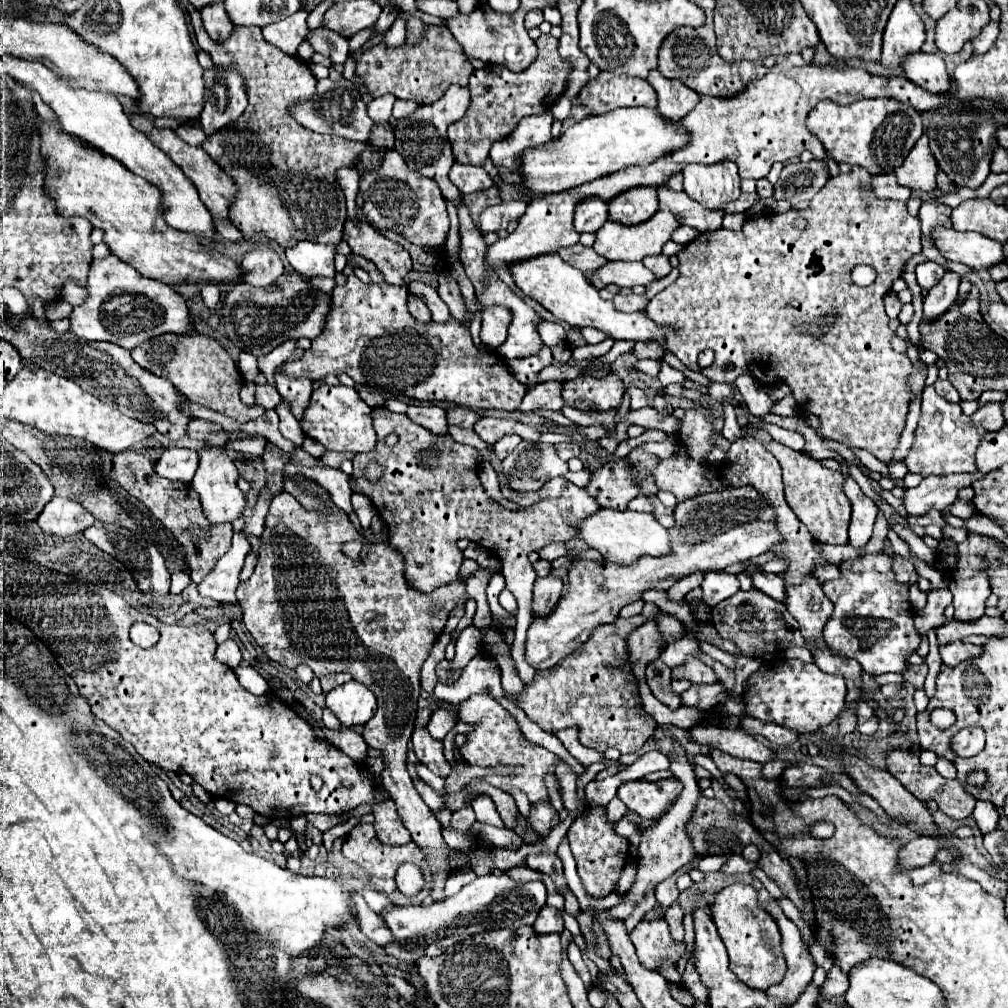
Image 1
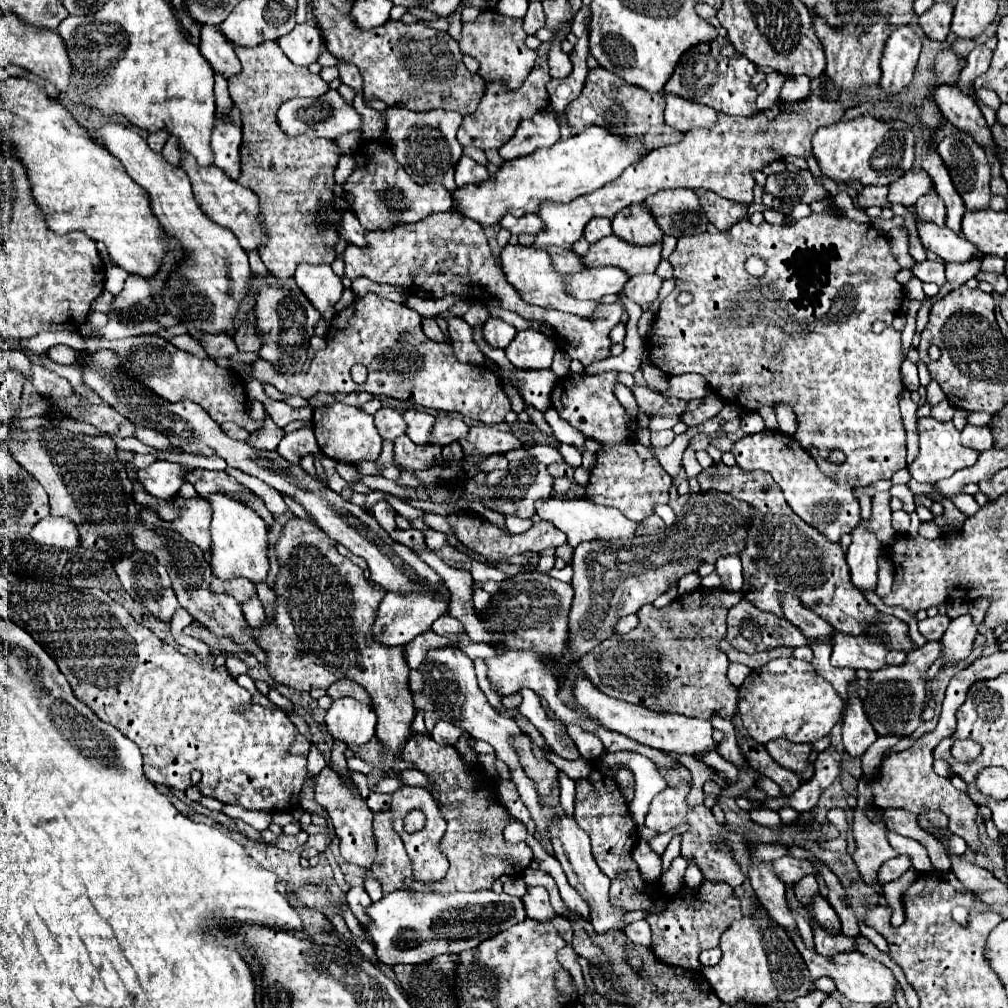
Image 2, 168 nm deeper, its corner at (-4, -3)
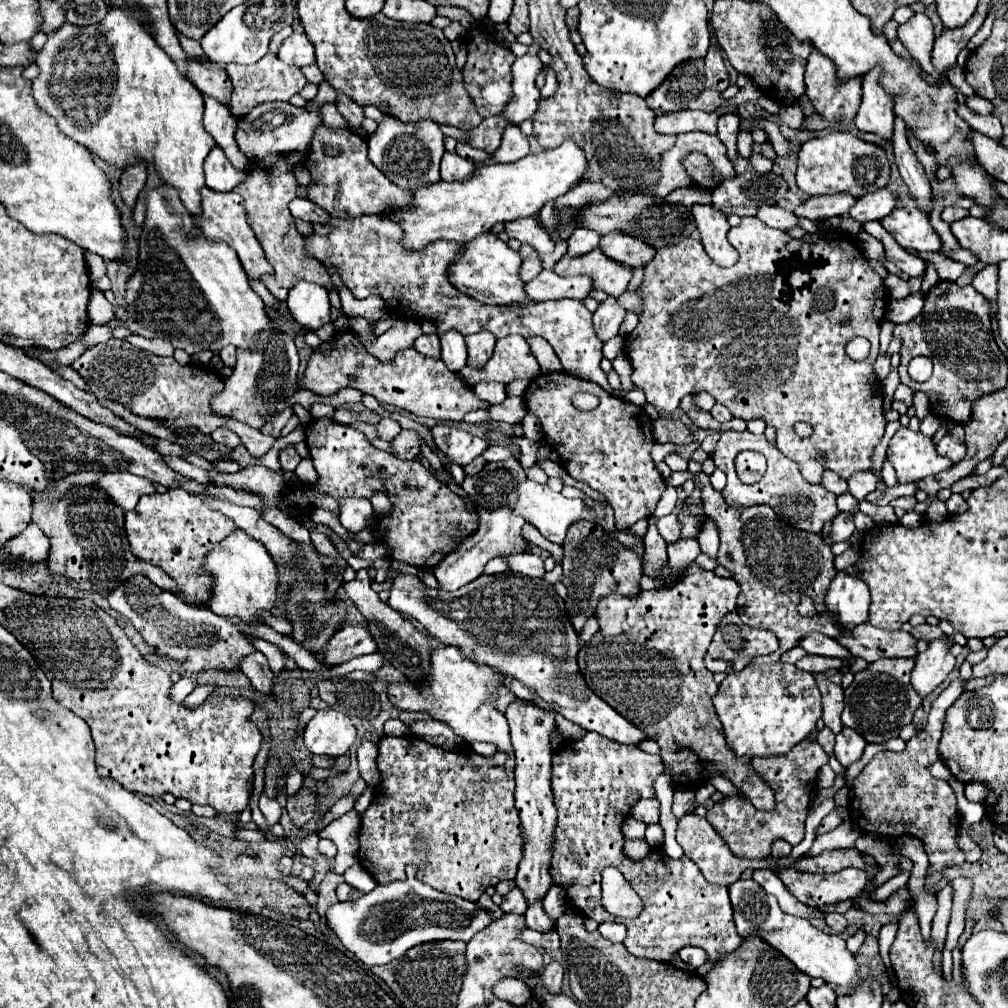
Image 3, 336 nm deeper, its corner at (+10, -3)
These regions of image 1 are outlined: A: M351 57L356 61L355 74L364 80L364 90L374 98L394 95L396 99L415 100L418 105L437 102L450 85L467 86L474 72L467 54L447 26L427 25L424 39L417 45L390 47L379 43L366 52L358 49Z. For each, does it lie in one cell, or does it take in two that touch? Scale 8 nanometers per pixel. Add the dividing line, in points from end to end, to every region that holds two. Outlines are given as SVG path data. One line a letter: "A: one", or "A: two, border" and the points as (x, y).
A: one

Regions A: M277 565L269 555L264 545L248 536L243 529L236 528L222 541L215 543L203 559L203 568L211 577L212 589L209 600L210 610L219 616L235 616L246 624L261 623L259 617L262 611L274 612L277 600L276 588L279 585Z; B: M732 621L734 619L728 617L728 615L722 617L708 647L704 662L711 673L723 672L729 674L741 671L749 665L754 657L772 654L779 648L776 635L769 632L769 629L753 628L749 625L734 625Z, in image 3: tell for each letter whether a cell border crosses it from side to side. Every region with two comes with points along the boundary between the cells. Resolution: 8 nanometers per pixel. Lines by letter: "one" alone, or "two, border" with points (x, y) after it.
A: one
B: one

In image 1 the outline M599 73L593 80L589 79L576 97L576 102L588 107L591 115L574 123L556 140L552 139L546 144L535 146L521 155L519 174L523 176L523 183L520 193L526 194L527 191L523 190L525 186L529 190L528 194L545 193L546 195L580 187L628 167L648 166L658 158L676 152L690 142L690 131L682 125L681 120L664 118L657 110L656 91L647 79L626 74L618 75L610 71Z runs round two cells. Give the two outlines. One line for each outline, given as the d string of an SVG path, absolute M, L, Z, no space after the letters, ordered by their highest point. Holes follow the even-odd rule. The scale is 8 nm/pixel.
M600 71L599 73L593 80L589 79L576 97L578 104L591 110L591 115L610 112L618 107L657 107L656 91L647 79L626 74L618 75L610 71Z
M618 107L603 114L589 115L570 126L556 140L552 139L546 144L535 146L521 155L519 174L523 176L523 183L520 193L526 194L527 191L523 190L525 186L529 190L528 194L545 193L546 195L580 187L628 167L648 166L658 158L680 150L688 142L690 142L690 131L682 125L682 121L664 118L657 107Z

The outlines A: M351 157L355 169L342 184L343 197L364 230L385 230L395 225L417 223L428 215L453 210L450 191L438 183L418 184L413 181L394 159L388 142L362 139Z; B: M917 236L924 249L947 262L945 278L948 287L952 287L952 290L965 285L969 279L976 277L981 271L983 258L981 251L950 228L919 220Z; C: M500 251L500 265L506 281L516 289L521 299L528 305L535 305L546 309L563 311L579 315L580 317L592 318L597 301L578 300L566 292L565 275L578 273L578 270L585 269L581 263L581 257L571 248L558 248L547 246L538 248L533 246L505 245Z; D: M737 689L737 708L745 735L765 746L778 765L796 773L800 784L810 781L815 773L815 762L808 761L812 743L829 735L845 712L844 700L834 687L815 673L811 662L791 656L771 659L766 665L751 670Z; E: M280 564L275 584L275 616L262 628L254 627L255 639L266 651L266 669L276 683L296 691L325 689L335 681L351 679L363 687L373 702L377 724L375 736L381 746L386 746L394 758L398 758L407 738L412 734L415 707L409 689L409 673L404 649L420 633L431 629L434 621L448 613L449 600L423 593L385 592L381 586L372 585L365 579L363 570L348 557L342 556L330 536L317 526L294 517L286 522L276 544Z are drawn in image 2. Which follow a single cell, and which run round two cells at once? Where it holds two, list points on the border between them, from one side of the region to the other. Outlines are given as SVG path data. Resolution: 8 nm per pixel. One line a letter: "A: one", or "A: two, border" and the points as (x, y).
A: one
B: two, border (981, 258), (975, 256), (963, 262), (947, 262)
C: two, border (545, 248), (553, 268), (564, 276)
D: two, border (811, 744), (795, 743), (778, 738), (771, 740), (765, 746)
E: two, border (385, 592), (377, 607), (370, 634), (385, 646), (404, 646)

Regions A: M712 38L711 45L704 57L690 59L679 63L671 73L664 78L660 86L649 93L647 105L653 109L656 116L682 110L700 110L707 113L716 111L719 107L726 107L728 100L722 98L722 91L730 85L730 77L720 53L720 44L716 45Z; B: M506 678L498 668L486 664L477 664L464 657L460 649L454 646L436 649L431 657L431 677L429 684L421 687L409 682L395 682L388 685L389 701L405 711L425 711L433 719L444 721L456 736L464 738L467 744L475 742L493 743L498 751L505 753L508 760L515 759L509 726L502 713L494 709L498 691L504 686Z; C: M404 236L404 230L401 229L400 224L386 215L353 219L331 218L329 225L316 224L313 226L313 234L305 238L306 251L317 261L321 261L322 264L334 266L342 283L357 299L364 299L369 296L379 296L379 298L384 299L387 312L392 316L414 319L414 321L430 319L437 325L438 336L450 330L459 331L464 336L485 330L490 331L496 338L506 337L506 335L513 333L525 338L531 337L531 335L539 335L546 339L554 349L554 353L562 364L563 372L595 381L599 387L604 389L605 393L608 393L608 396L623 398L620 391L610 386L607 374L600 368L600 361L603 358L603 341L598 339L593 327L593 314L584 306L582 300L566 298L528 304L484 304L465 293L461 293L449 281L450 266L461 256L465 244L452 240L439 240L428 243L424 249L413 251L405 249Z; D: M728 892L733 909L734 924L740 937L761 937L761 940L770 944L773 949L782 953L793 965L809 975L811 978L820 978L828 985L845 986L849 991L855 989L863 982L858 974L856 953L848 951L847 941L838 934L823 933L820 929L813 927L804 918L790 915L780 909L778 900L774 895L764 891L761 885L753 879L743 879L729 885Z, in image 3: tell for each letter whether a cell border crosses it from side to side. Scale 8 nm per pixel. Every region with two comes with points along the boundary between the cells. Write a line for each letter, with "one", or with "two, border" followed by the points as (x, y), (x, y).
A: one
B: one
C: one
D: one

